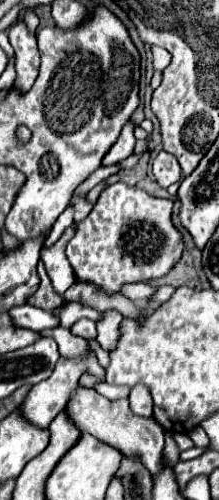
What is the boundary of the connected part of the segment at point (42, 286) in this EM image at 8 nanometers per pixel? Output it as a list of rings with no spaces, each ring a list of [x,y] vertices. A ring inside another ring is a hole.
[[[39,261],[39,287],[37,287],[37,291],[33,293],[33,297],[29,297],[29,305],[35,305],[35,307],[39,307],[39,309],[49,309],[49,311],[53,311],[53,309],[57,309],[61,303],[63,303],[63,297],[61,295],[57,295],[55,291],[53,291],[53,287],[51,287],[51,281],[49,281],[49,277],[47,277],[47,273],[45,273],[45,267],[43,267],[43,263]]]

